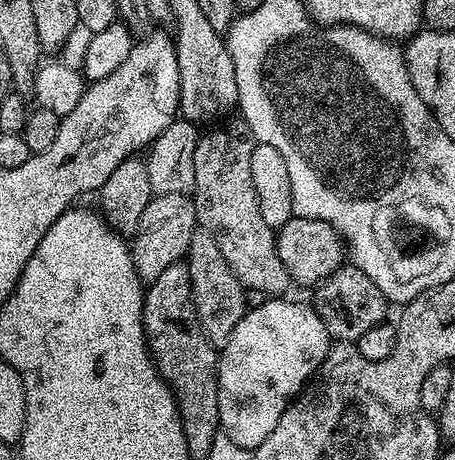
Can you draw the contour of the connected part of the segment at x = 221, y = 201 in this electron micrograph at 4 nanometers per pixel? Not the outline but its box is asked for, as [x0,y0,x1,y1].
[194,119,293,299]

